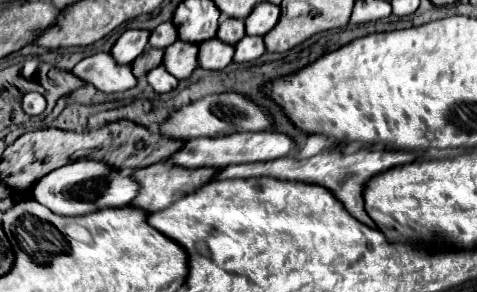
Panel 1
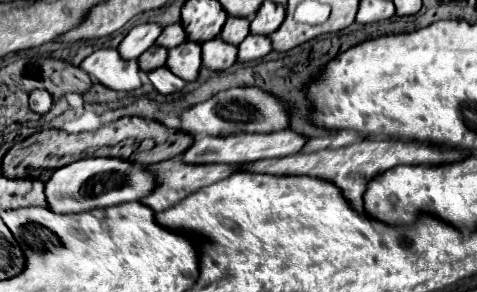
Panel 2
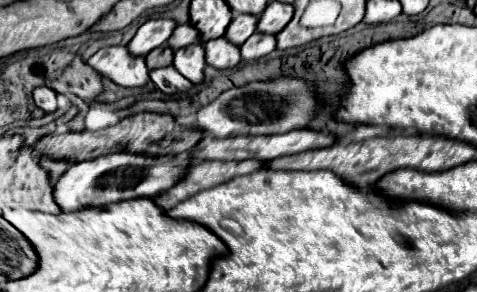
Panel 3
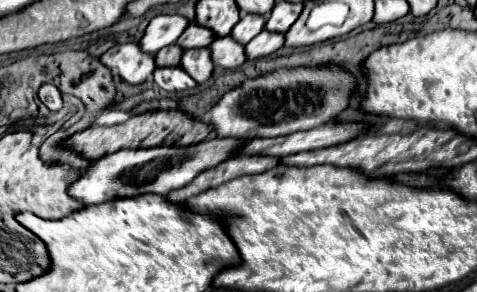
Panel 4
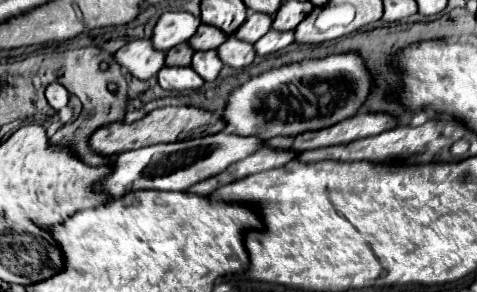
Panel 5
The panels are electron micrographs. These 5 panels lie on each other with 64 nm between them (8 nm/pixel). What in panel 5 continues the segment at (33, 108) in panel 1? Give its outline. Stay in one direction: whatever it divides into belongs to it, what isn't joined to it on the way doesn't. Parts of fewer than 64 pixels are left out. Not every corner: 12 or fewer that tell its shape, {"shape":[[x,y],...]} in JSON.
{"shape":[[62,84],[46,88],[46,98],[54,110],[68,104],[70,94]]}

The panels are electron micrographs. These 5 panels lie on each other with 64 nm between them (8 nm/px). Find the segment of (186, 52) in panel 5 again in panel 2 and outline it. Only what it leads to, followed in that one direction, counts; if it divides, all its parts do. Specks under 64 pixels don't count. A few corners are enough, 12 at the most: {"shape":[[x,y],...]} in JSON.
{"shape":[[160,46],[148,48],[138,62],[144,72],[164,66],[168,50]]}

